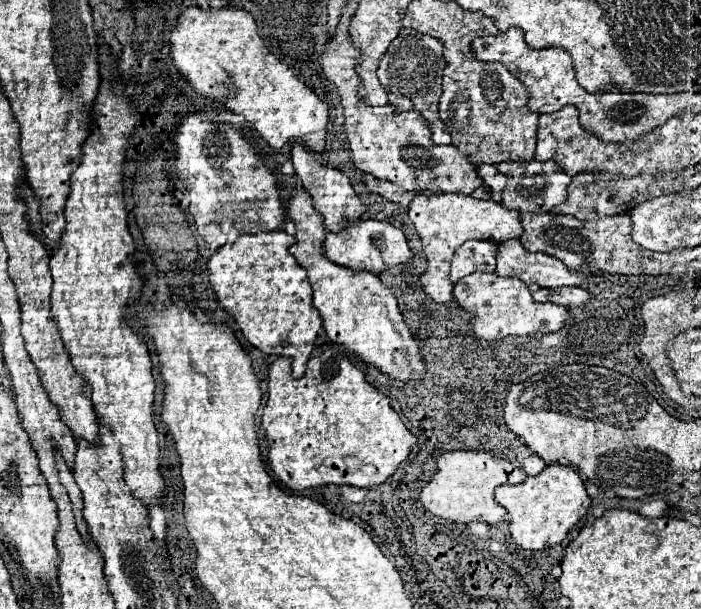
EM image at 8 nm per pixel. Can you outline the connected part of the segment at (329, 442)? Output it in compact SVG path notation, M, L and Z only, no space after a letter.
M325 350L307 362L305 376L295 380L291 376L291 360L279 356L269 370L269 400L263 408L261 430L267 440L267 456L275 476L287 488L299 492L323 484L347 484L357 488L373 488L383 484L401 462L411 454L417 436L407 430L401 416L393 410L391 398L381 394L365 380L365 374L339 352Z

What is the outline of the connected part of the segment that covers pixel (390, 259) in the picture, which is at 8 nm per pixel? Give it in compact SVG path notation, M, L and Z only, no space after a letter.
M357 220L345 226L341 232L327 232L323 250L331 262L351 268L352 270L369 270L379 274L389 266L407 262L411 258L411 250L407 246L407 238L401 228L391 226L389 222L379 220Z

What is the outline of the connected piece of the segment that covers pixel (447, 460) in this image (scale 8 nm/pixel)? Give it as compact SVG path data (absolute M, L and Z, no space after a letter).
M447 452L437 460L433 480L421 490L421 504L425 510L431 510L431 514L445 518L447 522L499 524L505 520L507 510L493 500L493 490L501 484L519 484L525 478L527 474L513 468L511 462L485 452Z

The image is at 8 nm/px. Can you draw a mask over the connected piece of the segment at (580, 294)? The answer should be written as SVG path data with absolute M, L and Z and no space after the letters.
M563 286L563 288L551 290L551 302L563 304L563 306L583 306L585 302L589 302L589 298L591 298L591 292L575 286Z

